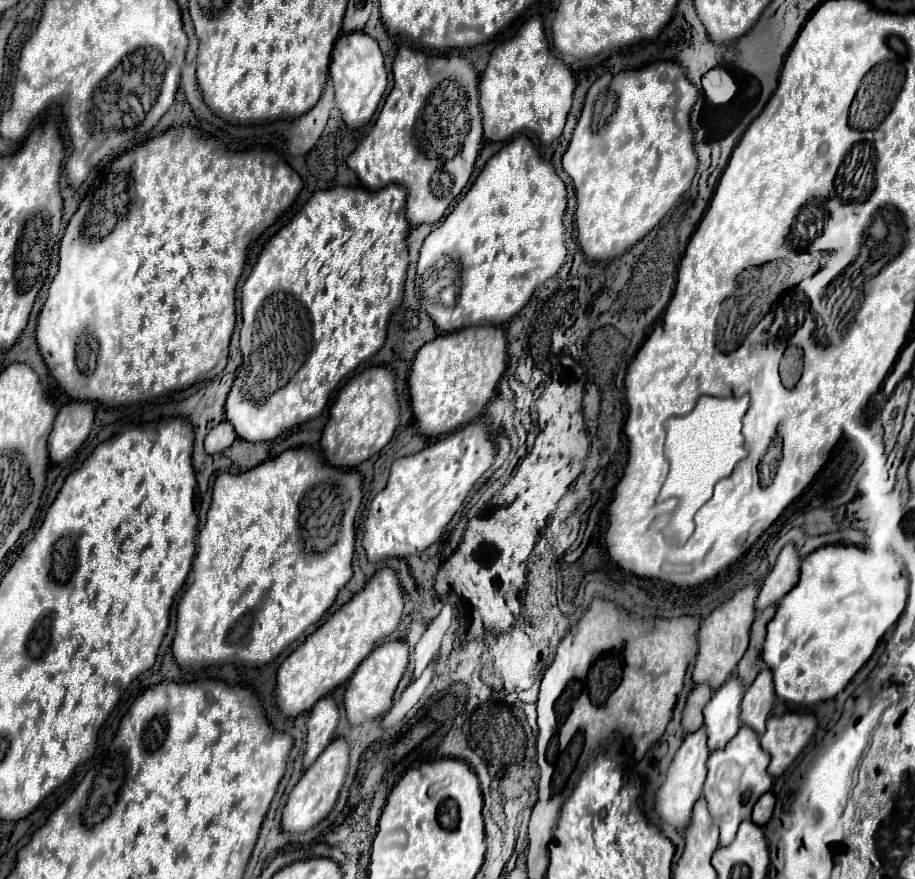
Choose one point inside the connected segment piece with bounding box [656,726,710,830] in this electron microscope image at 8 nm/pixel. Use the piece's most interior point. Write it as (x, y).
(683, 785)

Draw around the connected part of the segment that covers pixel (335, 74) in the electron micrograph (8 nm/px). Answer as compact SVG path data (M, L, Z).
M354 32L354 34L342 34L332 50L332 62L330 62L330 80L336 90L336 104L342 112L344 124L354 130L370 122L374 116L386 86L388 86L388 76L384 68L384 58L378 48L378 42L370 38L364 32Z

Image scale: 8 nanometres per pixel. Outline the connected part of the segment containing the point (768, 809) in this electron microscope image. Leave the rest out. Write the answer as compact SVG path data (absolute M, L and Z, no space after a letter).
M766 792L766 794L756 802L756 806L754 806L754 810L752 810L752 822L758 824L758 826L764 826L764 824L770 820L772 810L774 810L774 796L772 796L772 792Z

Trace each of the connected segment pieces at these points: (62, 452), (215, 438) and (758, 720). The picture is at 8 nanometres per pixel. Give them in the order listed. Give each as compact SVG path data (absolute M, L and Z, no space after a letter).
M70 400L64 404L54 420L54 428L48 438L48 452L52 462L70 458L84 444L92 430L94 404Z
M220 422L216 428L212 428L204 440L204 450L206 454L220 454L226 448L232 446L232 442L236 440L236 430L230 422Z
M764 668L752 682L752 686L746 690L742 698L742 724L756 730L758 736L766 730L766 718L774 704L774 684L772 684L772 670Z

